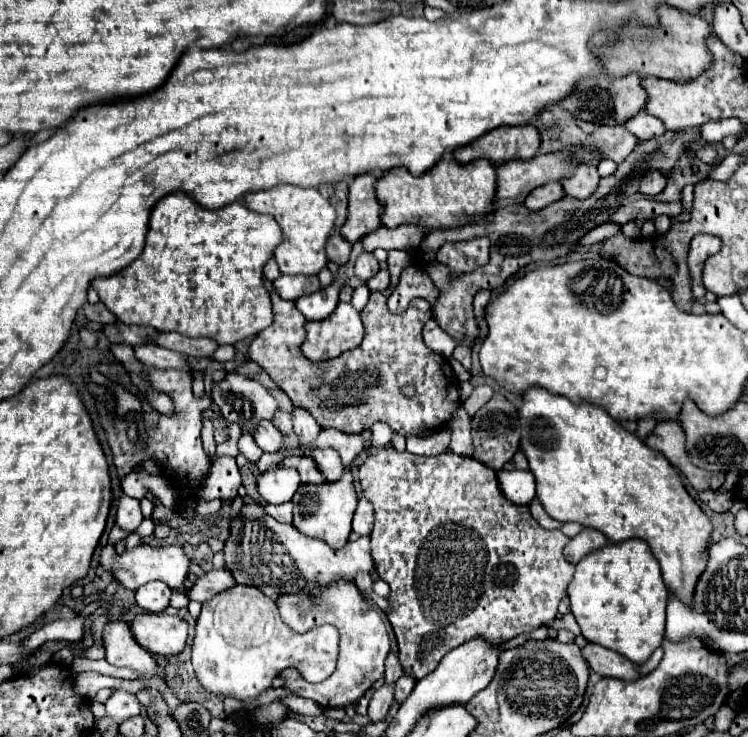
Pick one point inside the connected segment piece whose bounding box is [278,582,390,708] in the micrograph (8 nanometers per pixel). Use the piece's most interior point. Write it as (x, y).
(364, 644)

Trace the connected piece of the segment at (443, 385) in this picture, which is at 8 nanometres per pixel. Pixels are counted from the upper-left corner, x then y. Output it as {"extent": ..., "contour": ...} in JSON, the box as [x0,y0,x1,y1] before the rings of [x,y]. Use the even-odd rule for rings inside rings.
{"extent":[248,274,460,436],"contour":[[[390,274],[390,286],[386,292],[372,292],[370,302],[362,310],[362,322],[366,326],[366,336],[362,344],[354,350],[344,352],[342,356],[328,360],[328,362],[312,362],[308,360],[302,350],[298,350],[298,344],[304,342],[306,338],[306,318],[296,310],[294,302],[282,300],[272,282],[266,284],[266,290],[270,292],[272,298],[272,310],[274,310],[274,322],[266,330],[262,330],[250,344],[248,358],[258,362],[268,376],[282,388],[294,406],[304,408],[308,414],[314,416],[320,428],[336,428],[340,432],[362,432],[370,428],[374,422],[386,422],[392,430],[400,434],[424,434],[430,436],[434,430],[442,428],[448,424],[456,408],[460,406],[460,382],[454,374],[450,374],[450,368],[444,368],[444,358],[430,348],[426,348],[422,340],[422,326],[426,320],[432,318],[431,306],[423,298],[414,298],[408,306],[408,310],[400,316],[392,314],[386,308],[386,298],[390,292],[398,286],[400,274]],[[404,386],[414,386],[416,392],[414,396],[406,396],[402,392]]]}

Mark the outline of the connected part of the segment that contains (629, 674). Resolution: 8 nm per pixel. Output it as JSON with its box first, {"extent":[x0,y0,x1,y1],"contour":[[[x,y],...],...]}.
{"extent":[582,642,644,682],"contour":[[[588,642],[584,648],[582,648],[582,654],[588,662],[588,666],[600,674],[602,678],[618,678],[618,680],[624,680],[624,682],[634,682],[638,678],[642,678],[644,674],[640,672],[640,666],[630,662],[628,658],[624,658],[622,654],[618,652],[612,652],[604,646],[598,646],[598,644],[592,644]]]}

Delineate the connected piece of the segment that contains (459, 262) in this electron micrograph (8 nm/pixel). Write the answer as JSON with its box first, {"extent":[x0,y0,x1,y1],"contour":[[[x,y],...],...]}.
{"extent":[438,238,490,272],"contour":[[[474,238],[466,242],[450,242],[438,250],[438,262],[450,268],[450,272],[472,272],[488,262],[490,240]]]}

